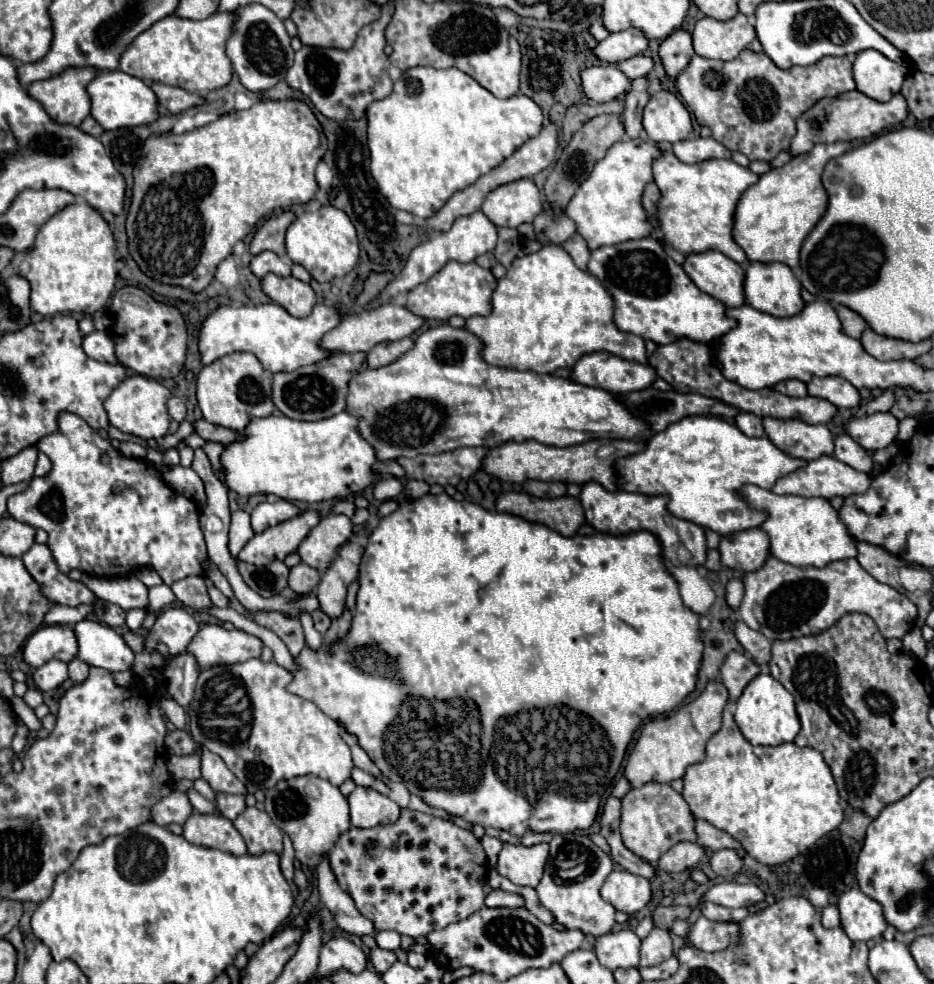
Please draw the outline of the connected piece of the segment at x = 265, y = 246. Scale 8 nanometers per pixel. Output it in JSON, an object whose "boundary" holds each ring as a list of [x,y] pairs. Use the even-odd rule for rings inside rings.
{"boundary":[[[284,210],[272,218],[268,218],[254,234],[252,242],[250,242],[250,252],[252,254],[260,254],[264,250],[272,250],[276,252],[280,258],[286,254],[286,246],[284,246],[284,234],[286,228],[290,226],[290,222],[294,220],[294,212],[292,210]]]}

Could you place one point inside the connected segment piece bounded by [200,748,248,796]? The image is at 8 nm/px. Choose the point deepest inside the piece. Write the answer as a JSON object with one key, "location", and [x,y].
{"location":[214,771]}

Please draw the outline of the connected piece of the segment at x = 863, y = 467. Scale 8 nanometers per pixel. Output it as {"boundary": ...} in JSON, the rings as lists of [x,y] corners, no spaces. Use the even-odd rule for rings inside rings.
{"boundary":[[[838,434],[834,438],[834,456],[840,462],[844,462],[844,464],[848,464],[848,466],[852,466],[860,472],[870,472],[872,470],[872,458],[848,434]]]}

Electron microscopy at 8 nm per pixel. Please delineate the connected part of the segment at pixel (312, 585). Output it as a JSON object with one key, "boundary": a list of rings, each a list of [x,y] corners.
{"boundary":[[[298,564],[298,566],[290,568],[288,586],[296,594],[310,594],[316,590],[318,584],[320,584],[320,574],[318,574],[318,570],[310,568],[308,564]]]}

